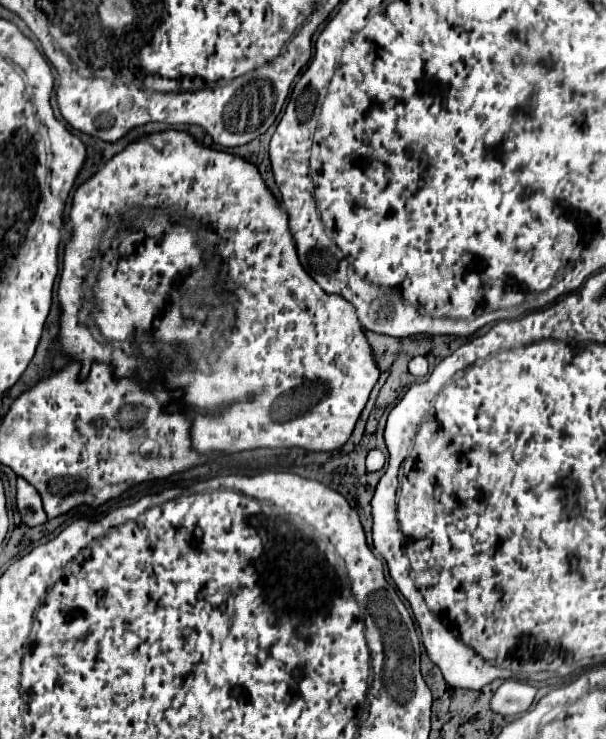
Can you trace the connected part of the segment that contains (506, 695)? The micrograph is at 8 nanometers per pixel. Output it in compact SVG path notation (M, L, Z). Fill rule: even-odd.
M517 679L503 681L503 685L495 691L491 699L491 711L503 717L525 713L533 703L535 693L537 689L529 683L523 683Z

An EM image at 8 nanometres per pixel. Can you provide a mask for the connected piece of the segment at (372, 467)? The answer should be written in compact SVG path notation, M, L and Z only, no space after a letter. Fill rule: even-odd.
M371 449L367 455L367 469L369 471L379 471L385 463L385 455L381 453L381 449Z

